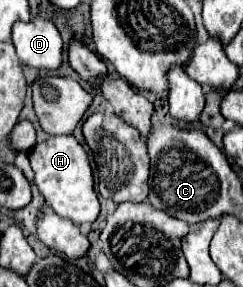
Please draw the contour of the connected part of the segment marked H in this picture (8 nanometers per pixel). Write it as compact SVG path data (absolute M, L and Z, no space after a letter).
M56 135L44 143L38 143L28 153L32 171L36 173L36 187L44 195L44 201L66 219L72 219L76 225L90 225L96 221L100 203L94 191L92 169L88 163L88 155L82 145L72 135Z

